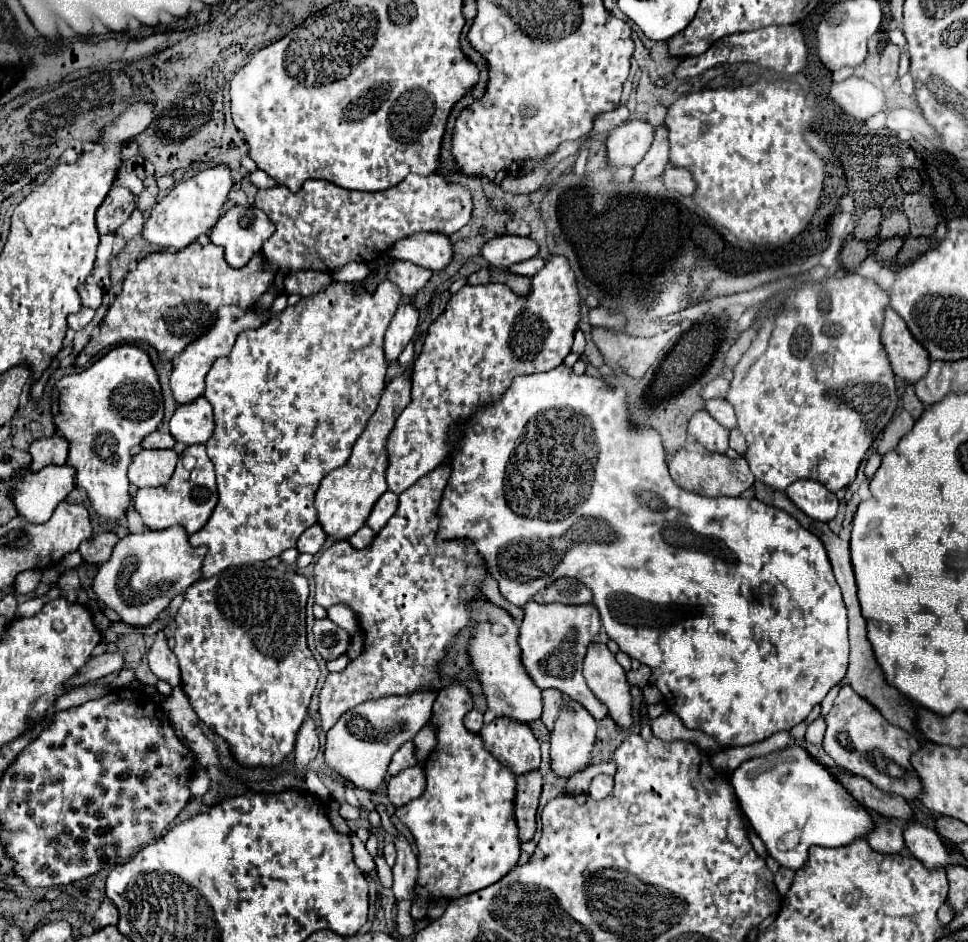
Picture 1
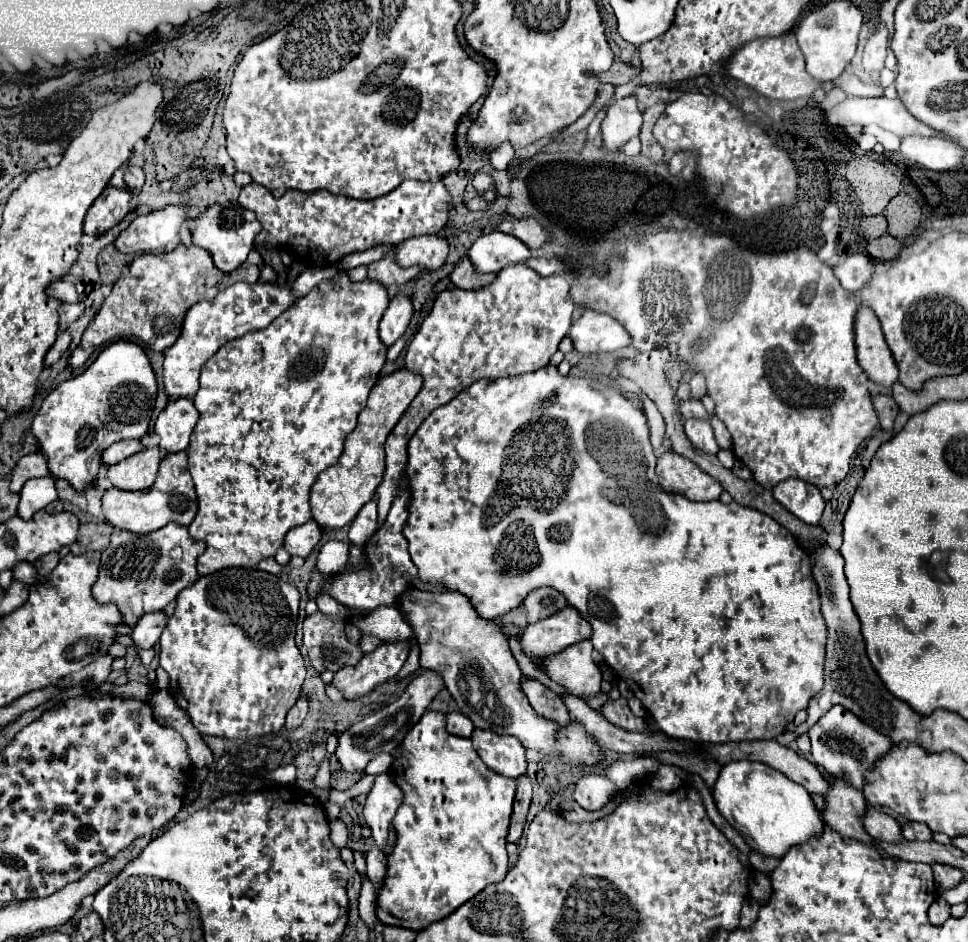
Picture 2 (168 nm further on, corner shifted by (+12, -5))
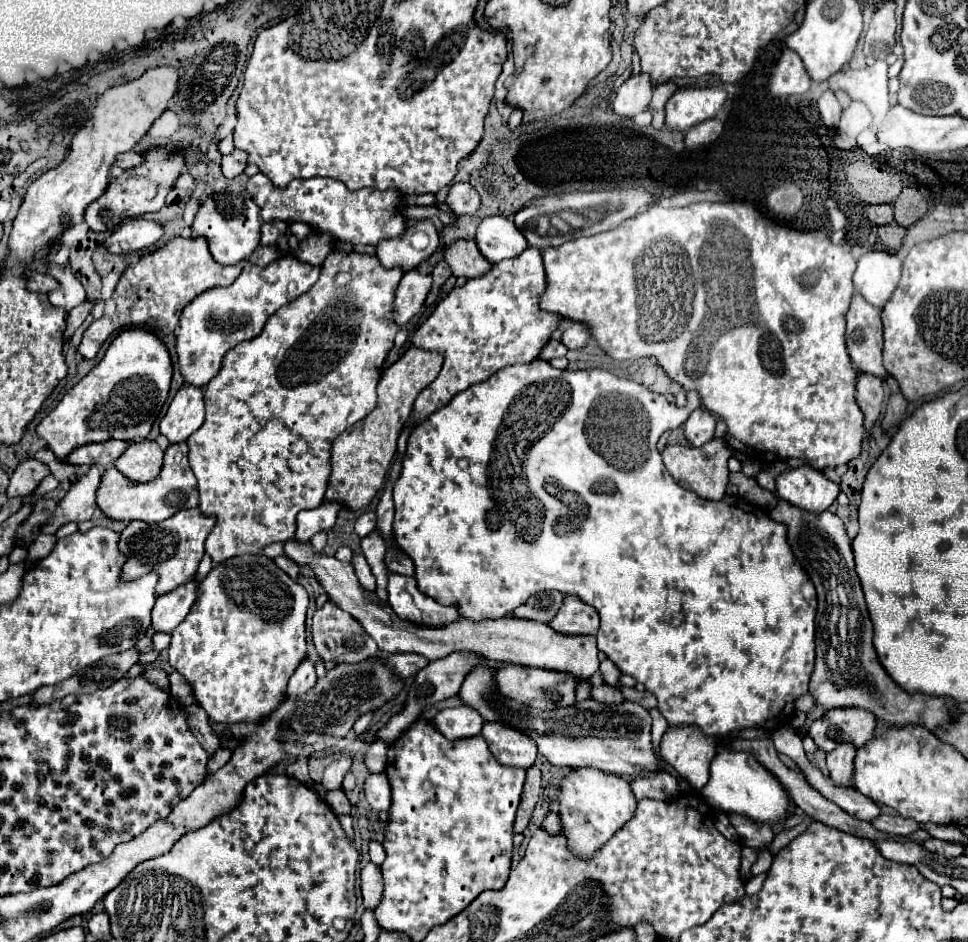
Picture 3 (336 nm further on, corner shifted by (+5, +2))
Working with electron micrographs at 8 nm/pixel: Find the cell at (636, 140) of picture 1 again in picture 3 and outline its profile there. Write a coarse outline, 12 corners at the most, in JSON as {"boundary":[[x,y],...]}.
{"boundary":[[645,73],[631,75],[615,91],[617,117],[647,111],[653,85]]}

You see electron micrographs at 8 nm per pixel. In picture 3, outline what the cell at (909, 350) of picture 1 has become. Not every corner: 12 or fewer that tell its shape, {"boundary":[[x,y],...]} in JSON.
{"boundary":[[855,295],[847,313],[853,367],[887,379],[881,309]]}

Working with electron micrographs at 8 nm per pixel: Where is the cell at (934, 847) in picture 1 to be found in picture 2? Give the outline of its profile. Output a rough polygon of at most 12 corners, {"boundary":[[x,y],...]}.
{"boundary":[[866,808],[862,824],[872,838],[902,840],[892,816]]}

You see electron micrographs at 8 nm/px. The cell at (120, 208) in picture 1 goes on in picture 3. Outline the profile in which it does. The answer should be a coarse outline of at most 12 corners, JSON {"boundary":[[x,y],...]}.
{"boundary":[[159,147],[109,183],[85,223],[109,231],[159,211],[183,171],[177,147]]}

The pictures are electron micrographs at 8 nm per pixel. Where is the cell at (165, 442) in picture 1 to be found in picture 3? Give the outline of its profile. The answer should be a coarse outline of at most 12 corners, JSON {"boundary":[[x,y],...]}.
{"boundary":[[109,439],[75,449],[65,463],[111,467],[127,441]]}

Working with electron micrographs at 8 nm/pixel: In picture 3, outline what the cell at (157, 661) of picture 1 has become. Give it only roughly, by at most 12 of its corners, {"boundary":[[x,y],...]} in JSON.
{"boundary":[[197,583],[157,597],[151,627],[171,633],[187,617]]}

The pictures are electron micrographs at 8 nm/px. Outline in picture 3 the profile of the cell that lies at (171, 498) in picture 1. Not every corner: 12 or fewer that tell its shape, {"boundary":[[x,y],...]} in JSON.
{"boundary":[[187,443],[165,449],[163,469],[133,483],[109,467],[99,509],[117,521],[159,523],[197,507]]}

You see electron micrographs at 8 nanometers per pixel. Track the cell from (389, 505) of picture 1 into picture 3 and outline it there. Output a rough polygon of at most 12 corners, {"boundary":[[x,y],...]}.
{"boundary":[[365,511],[355,521],[359,537],[369,535],[375,529],[375,513]]}

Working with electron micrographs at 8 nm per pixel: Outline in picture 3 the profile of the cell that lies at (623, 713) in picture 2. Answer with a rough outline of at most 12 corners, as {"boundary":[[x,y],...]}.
{"boundary":[[611,685],[593,687],[591,697],[605,705],[621,705],[625,697]]}

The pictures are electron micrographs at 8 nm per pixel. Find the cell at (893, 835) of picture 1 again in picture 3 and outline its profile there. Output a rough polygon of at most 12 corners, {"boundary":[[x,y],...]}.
{"boundary":[[849,743],[827,753],[829,779],[853,787],[855,749]]}

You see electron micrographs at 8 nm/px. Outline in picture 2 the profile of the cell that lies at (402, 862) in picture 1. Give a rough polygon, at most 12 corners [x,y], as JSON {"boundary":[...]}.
{"boundary":[[388,774],[376,776],[366,796],[364,818],[378,848],[388,828],[402,790]]}

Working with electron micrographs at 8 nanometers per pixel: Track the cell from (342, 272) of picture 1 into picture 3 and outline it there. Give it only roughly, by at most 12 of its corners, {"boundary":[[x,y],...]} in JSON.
{"boundary":[[247,263],[181,313],[185,385],[203,387],[225,351],[307,293],[319,267]]}

